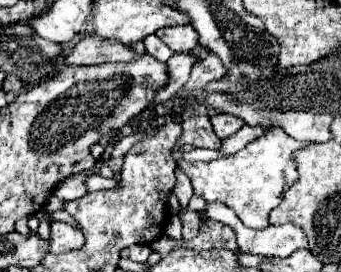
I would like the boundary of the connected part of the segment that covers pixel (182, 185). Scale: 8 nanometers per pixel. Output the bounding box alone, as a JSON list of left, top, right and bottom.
[175,169,193,211]

